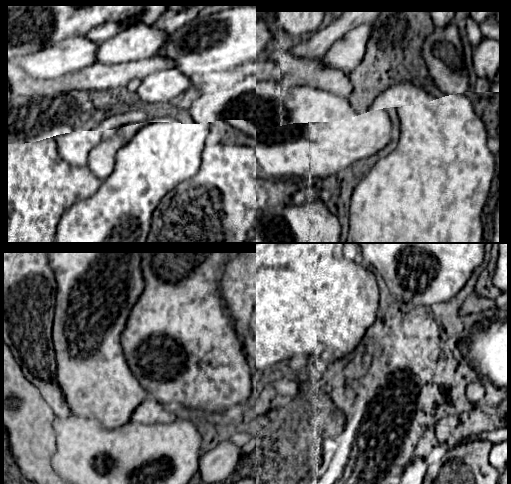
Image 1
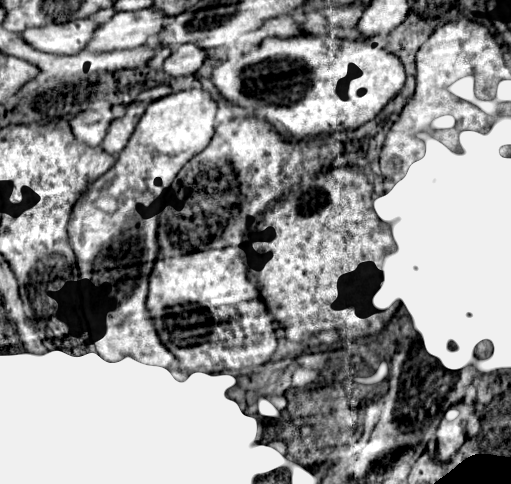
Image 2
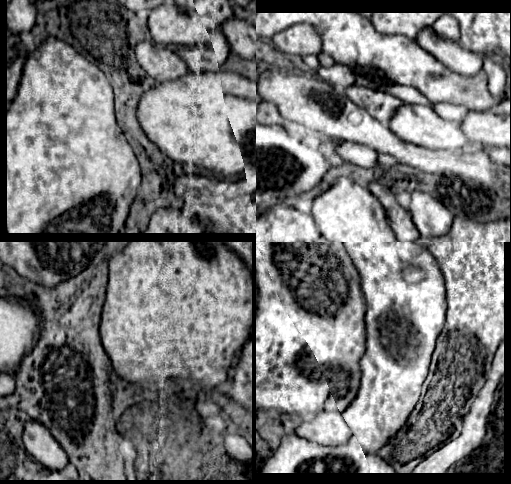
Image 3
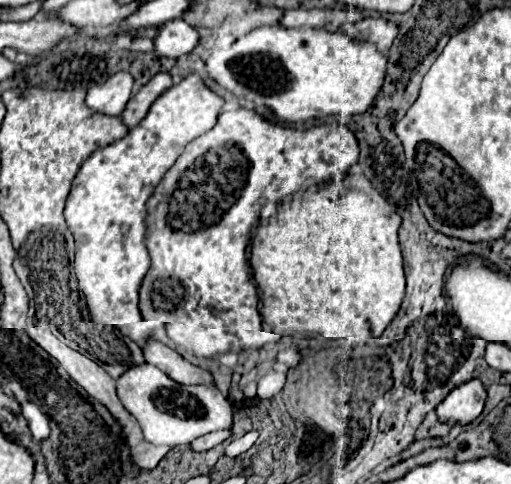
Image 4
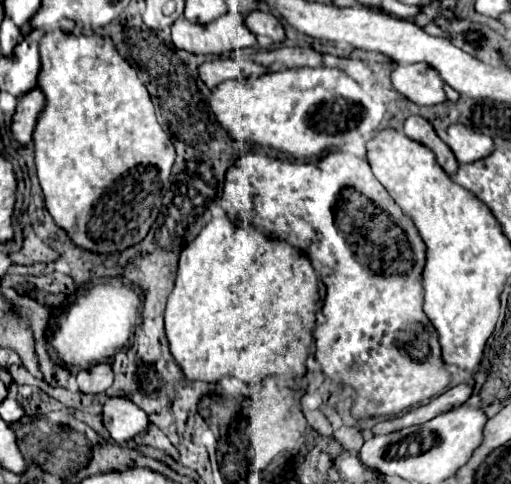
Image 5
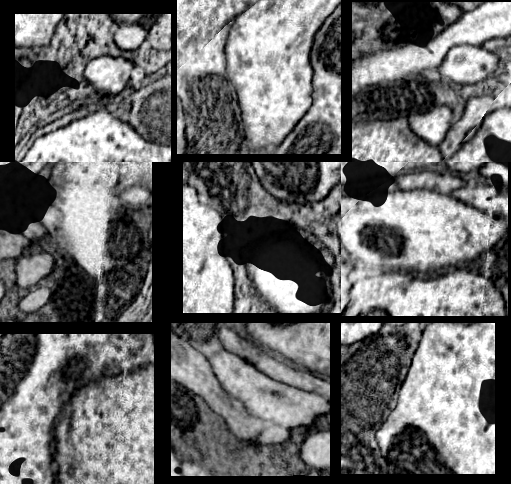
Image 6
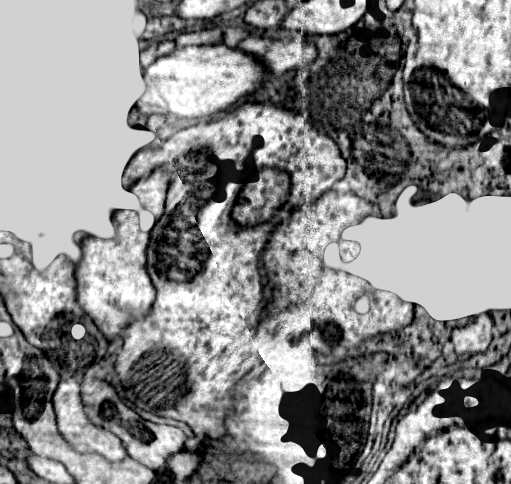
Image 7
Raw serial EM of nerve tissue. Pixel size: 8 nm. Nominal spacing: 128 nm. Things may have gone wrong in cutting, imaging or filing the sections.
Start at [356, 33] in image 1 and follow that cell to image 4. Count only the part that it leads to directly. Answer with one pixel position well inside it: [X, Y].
[380, 31]

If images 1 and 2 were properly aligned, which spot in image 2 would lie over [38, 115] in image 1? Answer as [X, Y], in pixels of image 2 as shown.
[72, 91]

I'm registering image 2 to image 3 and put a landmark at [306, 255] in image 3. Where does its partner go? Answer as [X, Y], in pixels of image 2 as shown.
[214, 193]

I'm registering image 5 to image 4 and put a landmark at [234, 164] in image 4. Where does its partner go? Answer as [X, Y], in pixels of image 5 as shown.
[347, 204]

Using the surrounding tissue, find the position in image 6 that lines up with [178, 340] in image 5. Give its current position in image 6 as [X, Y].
[214, 302]

